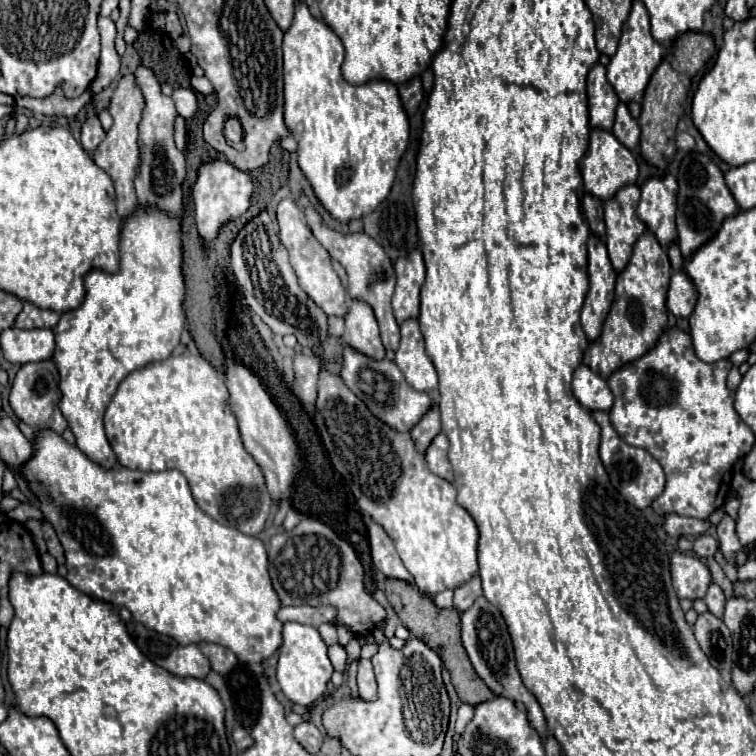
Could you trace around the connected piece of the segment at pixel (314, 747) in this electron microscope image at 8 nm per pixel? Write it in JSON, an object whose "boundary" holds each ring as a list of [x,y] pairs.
{"boundary":[[[302,721],[300,725],[296,725],[294,727],[294,737],[312,755],[316,755],[322,747],[322,733],[310,721]]]}

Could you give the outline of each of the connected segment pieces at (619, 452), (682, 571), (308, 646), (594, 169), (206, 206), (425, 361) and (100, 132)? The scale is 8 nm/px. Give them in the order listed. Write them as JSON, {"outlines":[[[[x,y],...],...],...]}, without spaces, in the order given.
{"outlines":[[[[592,411],[592,417],[596,419],[596,423],[602,427],[602,441],[600,441],[600,459],[610,475],[610,483],[614,485],[614,489],[618,493],[624,495],[624,499],[638,507],[638,509],[646,509],[664,489],[666,477],[664,471],[660,467],[660,463],[642,447],[630,447],[626,441],[620,439],[620,435],[614,431],[608,413],[606,411]]],[[[674,551],[672,559],[670,559],[670,573],[672,573],[674,589],[680,599],[682,597],[686,597],[690,601],[702,599],[710,585],[708,567],[694,555]]],[[[286,623],[282,631],[284,643],[278,649],[278,667],[276,667],[276,679],[278,685],[282,687],[284,695],[298,705],[310,705],[328,687],[328,681],[334,673],[332,663],[328,659],[328,645],[324,643],[322,635],[318,633],[316,627],[312,625],[302,625],[302,623]]],[[[592,129],[590,149],[588,149],[586,157],[580,161],[580,169],[582,169],[586,191],[600,197],[602,201],[610,199],[620,187],[636,183],[636,177],[638,177],[638,163],[636,163],[632,151],[628,147],[622,147],[622,143],[618,143],[618,139],[614,139],[612,131],[604,131],[604,129]]],[[[224,159],[202,165],[198,181],[192,191],[192,197],[196,203],[196,227],[198,227],[200,237],[206,241],[214,239],[218,235],[218,229],[222,223],[236,219],[250,207],[250,195],[252,195],[252,181],[250,181],[248,173],[236,169],[234,165],[230,165]]],[[[406,319],[402,325],[402,341],[396,351],[396,365],[404,373],[406,381],[418,391],[436,391],[438,375],[434,363],[426,355],[424,337],[418,319]]],[[[96,117],[88,119],[88,121],[82,125],[82,139],[80,139],[80,141],[82,141],[82,147],[84,147],[88,153],[92,153],[102,139],[104,139],[104,129],[100,127],[98,119],[96,119]]]]}

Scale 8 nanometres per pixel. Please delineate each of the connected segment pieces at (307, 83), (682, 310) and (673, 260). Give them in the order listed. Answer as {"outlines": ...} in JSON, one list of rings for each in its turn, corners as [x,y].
{"outlines":[[[[296,1],[294,21],[284,33],[283,87],[284,121],[298,141],[298,165],[314,187],[316,197],[326,211],[338,221],[350,221],[374,211],[390,193],[396,167],[408,147],[408,115],[402,107],[398,89],[384,79],[372,79],[362,85],[352,85],[342,77],[344,45],[338,35],[320,19],[312,17],[308,5]]],[[[678,271],[672,275],[666,305],[670,313],[676,317],[688,317],[692,313],[696,305],[696,289],[684,271]]],[[[674,241],[674,243],[670,243],[670,246],[667,249],[667,254],[673,269],[678,270],[683,268],[685,260],[682,257],[682,254],[676,241]]]]}

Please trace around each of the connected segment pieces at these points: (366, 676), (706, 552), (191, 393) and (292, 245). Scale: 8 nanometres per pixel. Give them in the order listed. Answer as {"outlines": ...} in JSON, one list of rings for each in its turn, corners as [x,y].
{"outlines":[[[[372,663],[358,665],[358,691],[360,697],[366,701],[374,701],[378,697],[378,685],[376,685]]],[[[700,535],[694,541],[694,551],[698,557],[712,557],[718,551],[718,539],[712,535]]],[[[182,353],[130,373],[118,385],[118,391],[106,409],[104,429],[120,465],[138,471],[178,469],[188,479],[194,501],[204,513],[246,535],[258,535],[270,515],[272,499],[266,491],[262,469],[242,445],[236,417],[226,405],[226,399],[228,389],[220,373],[202,355]]],[[[286,197],[278,203],[278,225],[280,225],[280,241],[290,253],[290,263],[298,275],[300,287],[308,293],[308,297],[326,313],[326,315],[340,315],[344,317],[348,307],[346,307],[346,291],[340,285],[340,279],[336,271],[332,269],[332,259],[330,253],[314,239],[312,231],[302,219],[302,211],[298,209],[296,201],[292,197]]]]}

